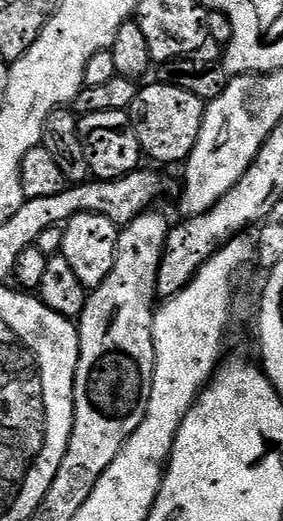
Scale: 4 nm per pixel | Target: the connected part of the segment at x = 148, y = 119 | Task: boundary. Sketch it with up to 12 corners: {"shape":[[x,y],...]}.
{"shape":[[159,82],[130,109],[141,153],[183,165],[206,102]]}

